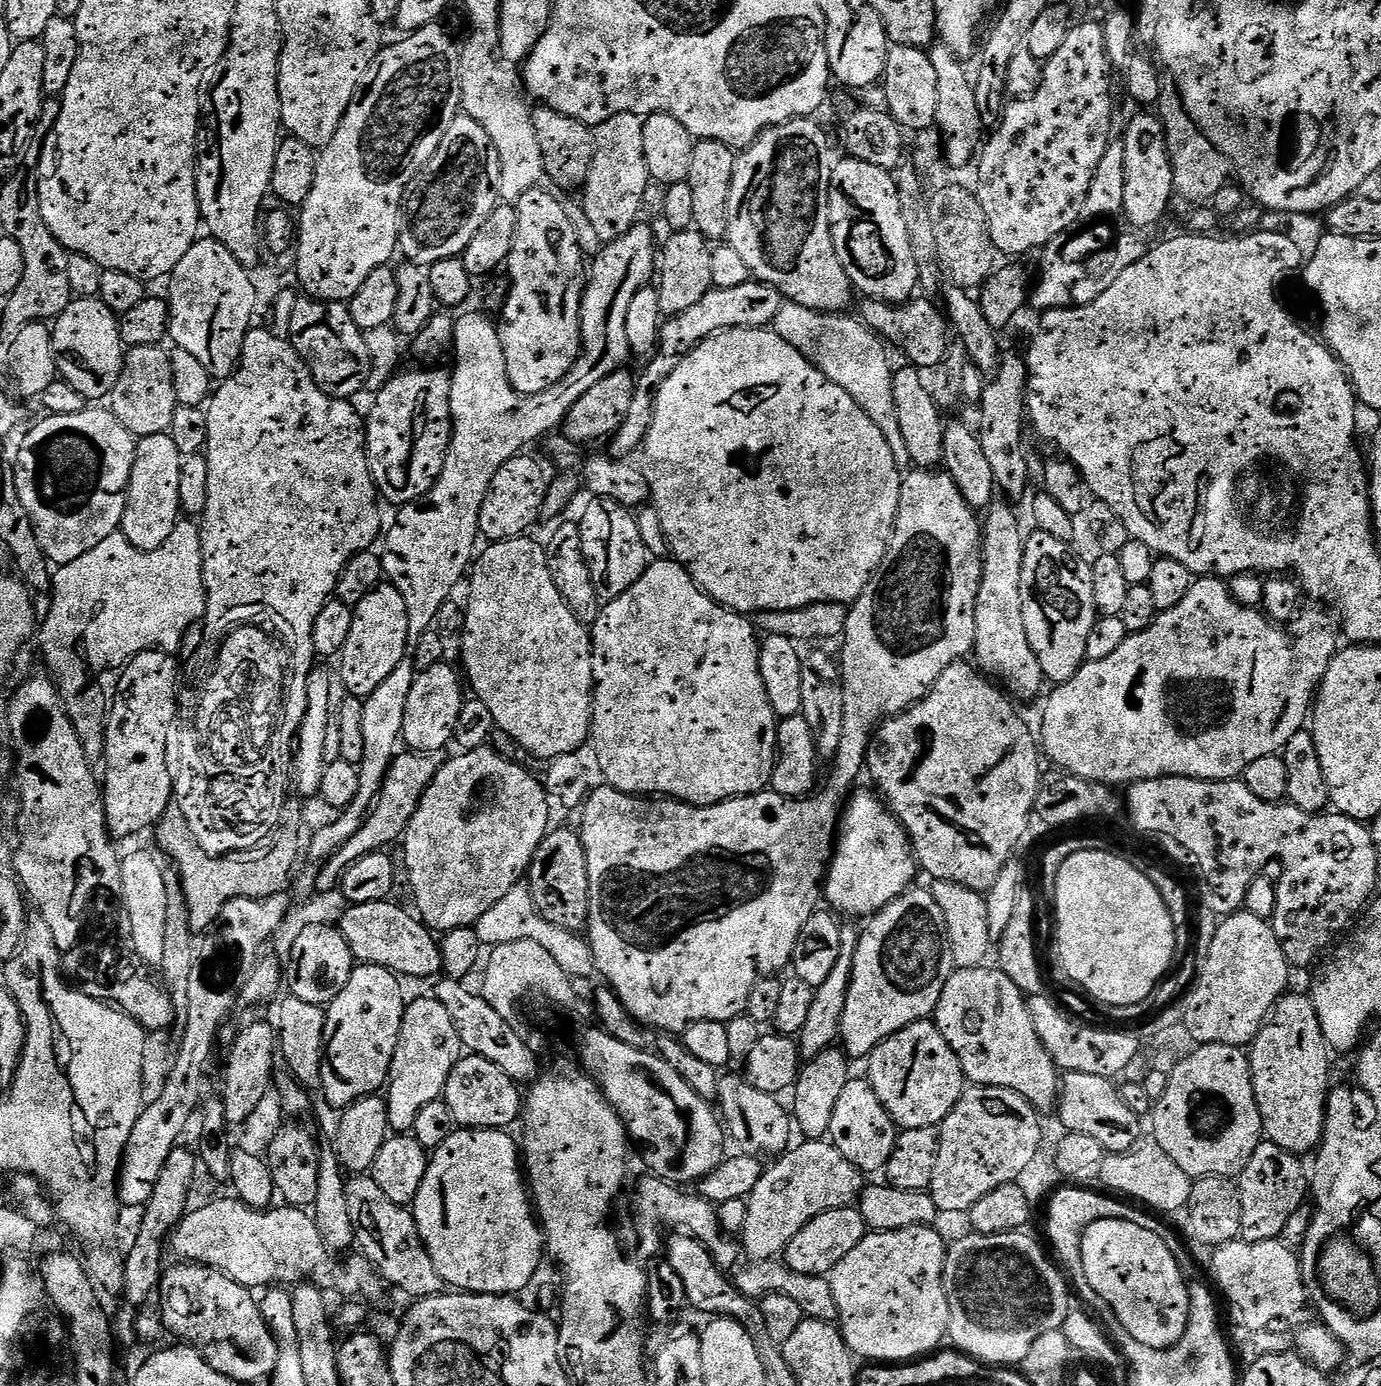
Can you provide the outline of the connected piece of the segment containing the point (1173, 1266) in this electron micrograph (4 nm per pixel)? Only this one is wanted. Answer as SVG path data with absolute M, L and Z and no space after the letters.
M1100 1220L1084 1229L1080 1249L1089 1286L1098 1290L1100 1299L1114 1310L1118 1322L1122 1322L1142 1346L1164 1348L1176 1344L1184 1336L1188 1325L1188 1284L1180 1261L1174 1258L1158 1234L1128 1220Z

